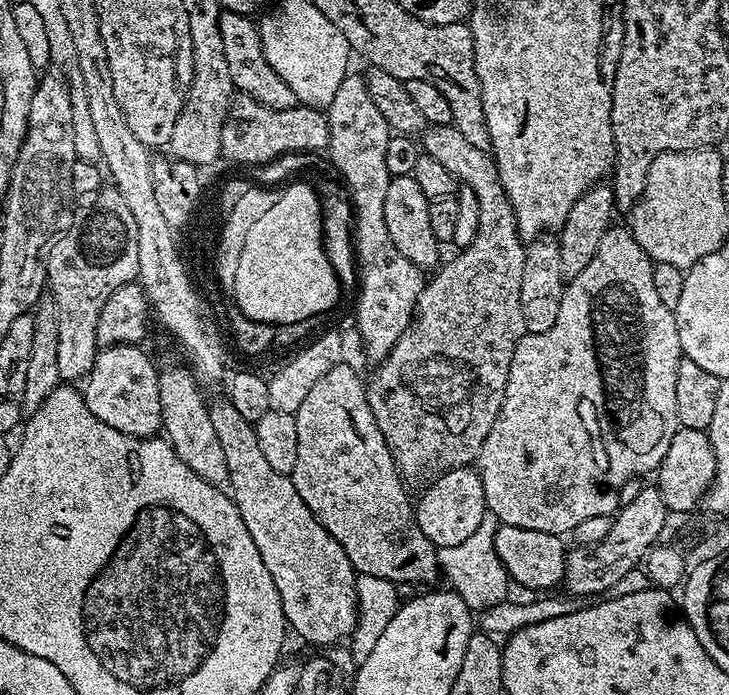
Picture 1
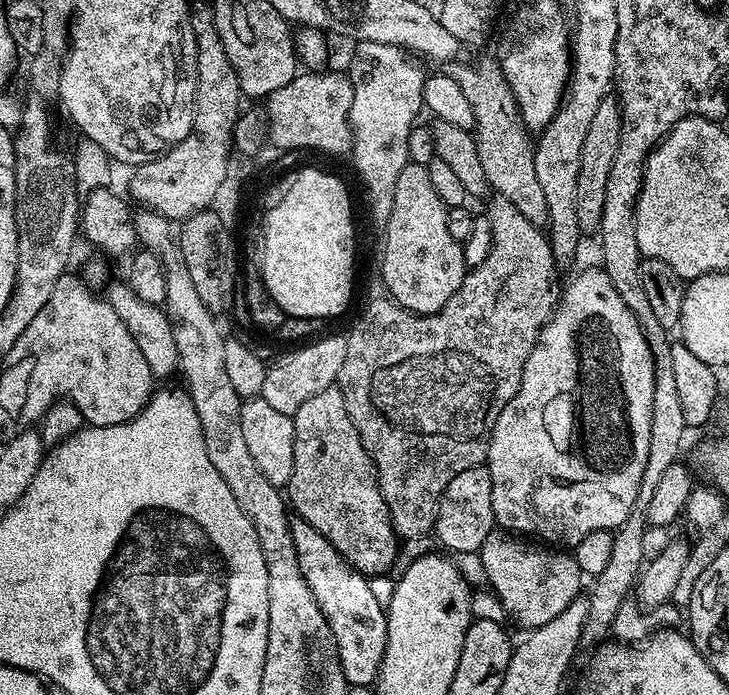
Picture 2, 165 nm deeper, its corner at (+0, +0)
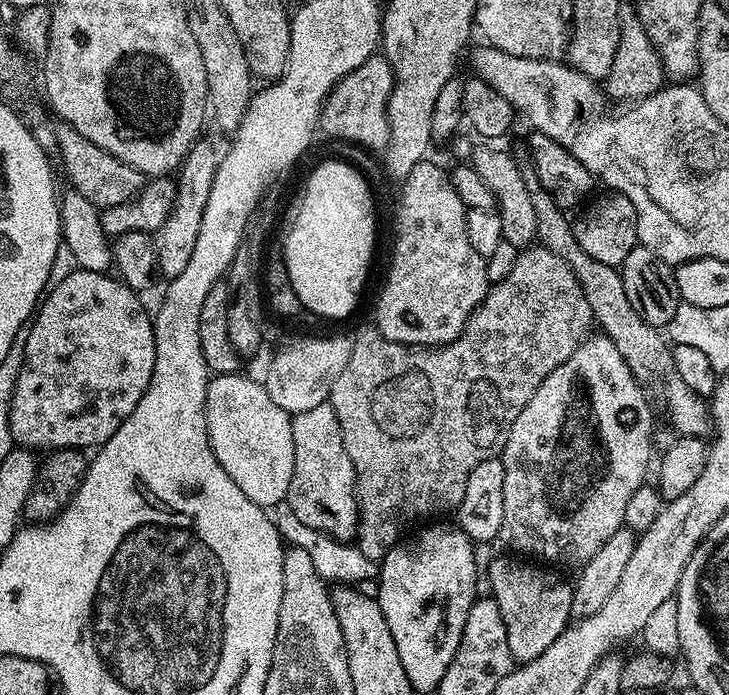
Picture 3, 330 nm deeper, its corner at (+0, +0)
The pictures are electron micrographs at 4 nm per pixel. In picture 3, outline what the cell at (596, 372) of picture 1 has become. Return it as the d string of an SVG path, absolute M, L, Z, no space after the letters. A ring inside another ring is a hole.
M592 334L584 339L580 346L574 350L574 354L570 354L570 358L566 358L566 362L562 362L562 366L554 369L544 379L542 386L538 386L538 390L534 390L534 398L530 398L530 402L526 402L522 414L518 414L518 418L514 418L510 438L506 438L506 446L502 453L506 479L502 486L504 517L499 539L505 540L513 548L509 548L513 553L529 552L532 556L541 556L544 560L561 560L564 564L570 563L571 560L583 562L594 554L598 554L598 550L602 550L602 542L606 542L606 538L610 538L610 534L614 534L618 529L624 527L626 506L634 495L634 490L638 490L646 483L647 476L644 475L647 474L648 463L652 460L651 407L653 408L653 405L650 403L645 389L636 381L630 366L626 364L626 358L622 358L622 354L618 354L614 342L610 342L610 338L603 334Z

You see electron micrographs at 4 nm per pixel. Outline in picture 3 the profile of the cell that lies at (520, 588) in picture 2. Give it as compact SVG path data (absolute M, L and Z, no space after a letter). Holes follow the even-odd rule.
M493 555L490 562L490 596L498 602L498 610L502 610L502 622L506 622L506 638L510 641L513 661L525 664L541 656L564 633L573 619L572 584L564 581L556 572L523 564L520 561L523 559L507 555Z

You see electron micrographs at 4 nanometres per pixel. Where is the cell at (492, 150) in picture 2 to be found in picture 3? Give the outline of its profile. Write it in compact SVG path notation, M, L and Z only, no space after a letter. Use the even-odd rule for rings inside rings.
M531 170L525 171L524 181L532 192L534 218L538 218L536 234L539 243L554 254L558 254L558 258L562 258L562 262L570 266L574 278L578 278L582 286L582 292L586 294L586 302L590 302L592 319L598 325L599 331L608 336L610 342L614 342L618 354L626 358L626 364L630 366L636 381L646 389L647 395L657 405L660 403L664 407L673 433L681 436L707 437L713 431L709 401L694 394L694 390L690 390L690 386L682 382L682 377L678 375L678 370L674 366L673 345L666 339L665 333L659 328L650 326L638 314L638 310L630 306L630 298L626 298L626 286L622 286L619 271L606 266L606 262L590 258L590 254L586 254L582 246L578 246L578 238L574 238L572 220L564 217L565 209L552 199L549 192L541 190L536 173Z

